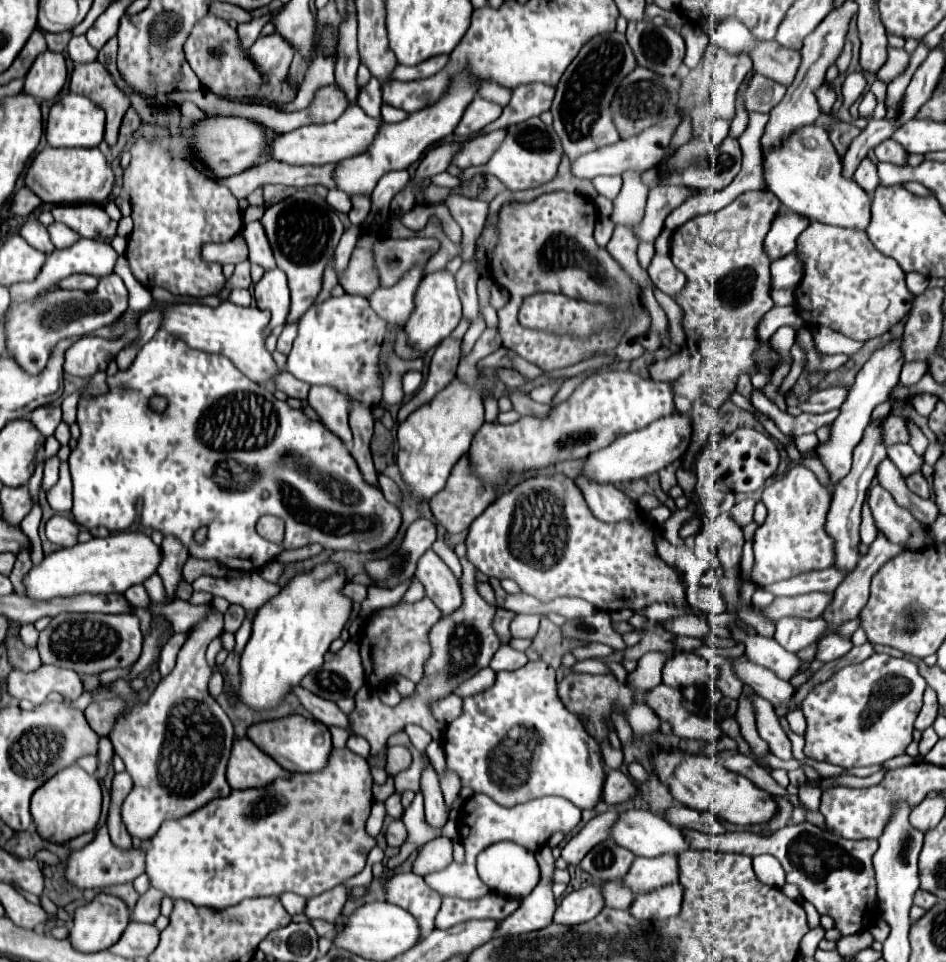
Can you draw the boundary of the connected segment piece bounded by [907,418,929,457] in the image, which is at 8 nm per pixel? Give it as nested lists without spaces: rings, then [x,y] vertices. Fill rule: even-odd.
[[[907,418],[907,428],[911,434],[909,444],[911,445],[915,453],[922,457],[929,444],[928,439],[923,434],[921,429],[909,418]]]

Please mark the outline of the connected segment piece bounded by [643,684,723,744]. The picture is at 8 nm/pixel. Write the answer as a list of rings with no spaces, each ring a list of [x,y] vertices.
[[[659,684],[657,688],[653,688],[651,692],[647,692],[645,702],[657,712],[657,716],[661,720],[667,720],[673,728],[673,732],[679,738],[693,738],[693,740],[707,740],[711,744],[715,744],[721,736],[723,730],[717,730],[717,726],[701,716],[689,714],[683,706],[681,706],[681,690]]]

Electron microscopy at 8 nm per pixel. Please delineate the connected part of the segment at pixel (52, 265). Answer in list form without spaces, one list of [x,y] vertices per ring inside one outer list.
[[[81,238],[79,242],[75,242],[73,246],[69,246],[69,248],[65,248],[65,250],[55,250],[55,252],[47,258],[47,262],[45,262],[41,274],[37,276],[37,280],[33,280],[33,282],[23,282],[23,284],[13,286],[13,288],[11,288],[11,294],[13,294],[11,300],[13,300],[15,304],[21,304],[23,300],[31,300],[33,294],[41,292],[45,286],[51,286],[51,284],[55,284],[57,280],[63,280],[63,278],[67,278],[67,276],[71,276],[71,274],[79,274],[79,272],[81,272],[81,274],[93,274],[95,278],[103,278],[105,274],[111,274],[111,272],[113,272],[117,258],[119,258],[119,256],[117,256],[117,252],[111,248],[111,244],[99,242],[99,240]]]

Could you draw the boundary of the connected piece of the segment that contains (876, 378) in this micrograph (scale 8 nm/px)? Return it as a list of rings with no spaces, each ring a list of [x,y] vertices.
[[[901,338],[893,340],[889,344],[885,344],[883,348],[875,350],[873,356],[863,364],[863,368],[857,374],[857,380],[845,400],[845,404],[841,406],[841,414],[839,418],[831,424],[831,438],[819,446],[819,456],[821,462],[825,464],[825,468],[831,474],[831,482],[837,484],[841,482],[841,478],[845,478],[851,470],[851,458],[853,458],[853,448],[857,446],[857,442],[863,436],[865,426],[871,422],[871,412],[877,404],[889,400],[889,392],[893,390],[893,386],[899,382],[899,372],[903,366],[905,358],[901,354]]]

